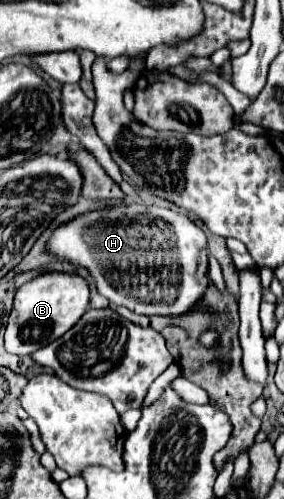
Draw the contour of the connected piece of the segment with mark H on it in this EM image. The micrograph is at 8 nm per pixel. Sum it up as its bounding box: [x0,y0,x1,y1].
[47,204,209,314]

